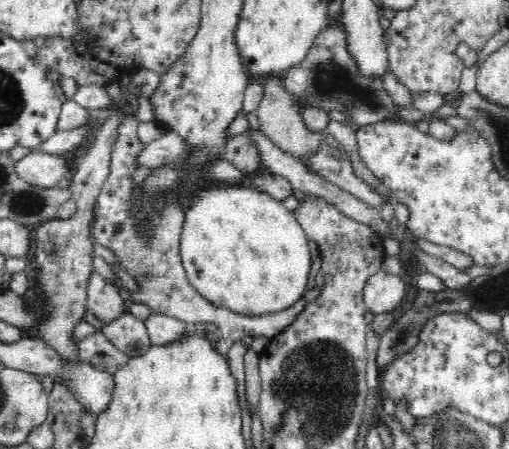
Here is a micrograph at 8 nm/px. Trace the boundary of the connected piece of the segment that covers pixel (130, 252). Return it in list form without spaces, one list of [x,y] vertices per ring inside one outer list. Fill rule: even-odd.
[[[124,116],[122,123],[119,125],[117,141],[115,141],[113,151],[111,151],[110,174],[105,179],[101,193],[98,195],[94,209],[95,223],[93,223],[93,229],[91,229],[92,237],[95,241],[113,251],[127,273],[135,277],[139,290],[131,293],[134,302],[147,305],[152,310],[152,314],[175,317],[189,326],[212,326],[218,328],[221,331],[221,340],[211,343],[215,351],[223,357],[236,342],[243,340],[245,337],[266,336],[271,339],[288,329],[306,307],[304,299],[297,301],[295,305],[288,309],[275,314],[267,314],[266,316],[240,316],[228,311],[226,308],[215,308],[205,301],[199,292],[193,289],[182,264],[180,236],[182,235],[183,221],[185,221],[185,208],[183,208],[183,205],[175,200],[165,200],[159,201],[159,205],[151,205],[151,209],[143,209],[142,212],[132,207],[132,193],[135,193],[136,183],[131,180],[130,175],[139,167],[138,163],[136,163],[136,157],[146,146],[137,138],[138,124],[139,121],[135,116]]]

